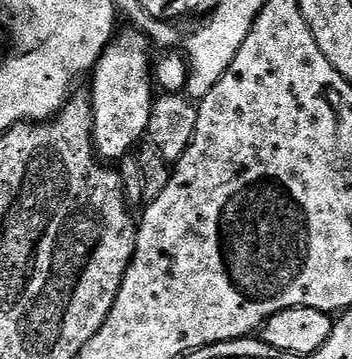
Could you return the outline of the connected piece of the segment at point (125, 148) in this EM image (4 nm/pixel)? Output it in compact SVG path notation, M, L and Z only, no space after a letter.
M127 26L116 31L90 73L91 138L104 161L118 162L136 151L135 143L147 135L153 103L153 45L147 35Z

